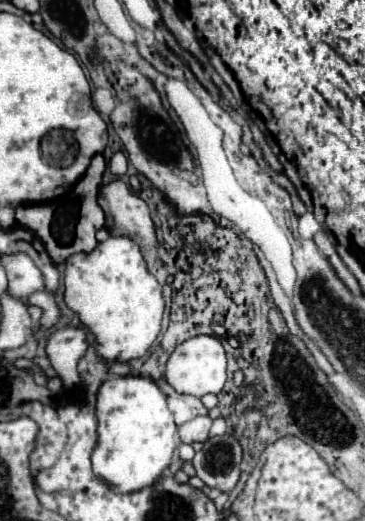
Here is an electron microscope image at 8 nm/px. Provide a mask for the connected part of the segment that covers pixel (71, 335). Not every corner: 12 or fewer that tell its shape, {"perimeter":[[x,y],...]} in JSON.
{"perimeter":[[58,329],[46,353],[64,387],[82,387],[76,365],[88,351],[84,329]]}

